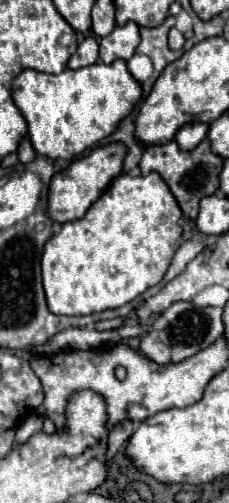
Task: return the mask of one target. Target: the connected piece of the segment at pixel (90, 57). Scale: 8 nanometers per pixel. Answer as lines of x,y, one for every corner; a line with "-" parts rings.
93,36
83,38
83,42
79,44
79,48
75,50
75,54
69,58
69,68
83,68
83,66
91,66
99,62
99,42

